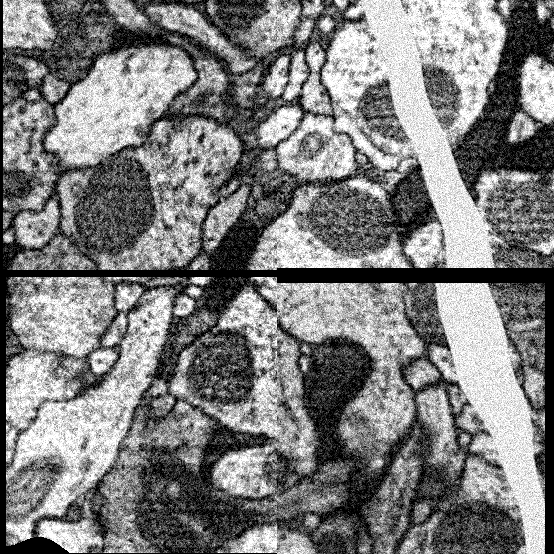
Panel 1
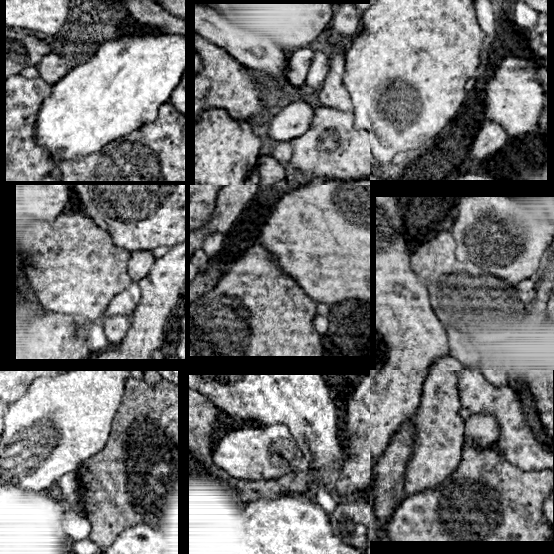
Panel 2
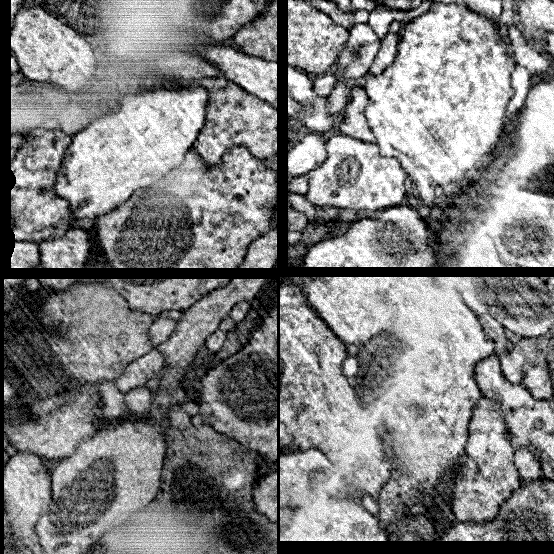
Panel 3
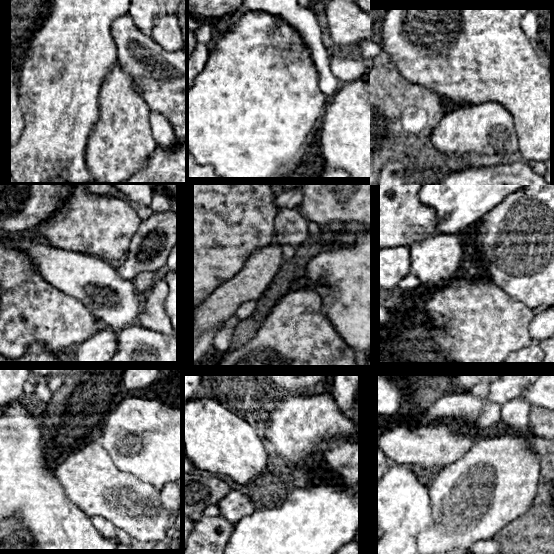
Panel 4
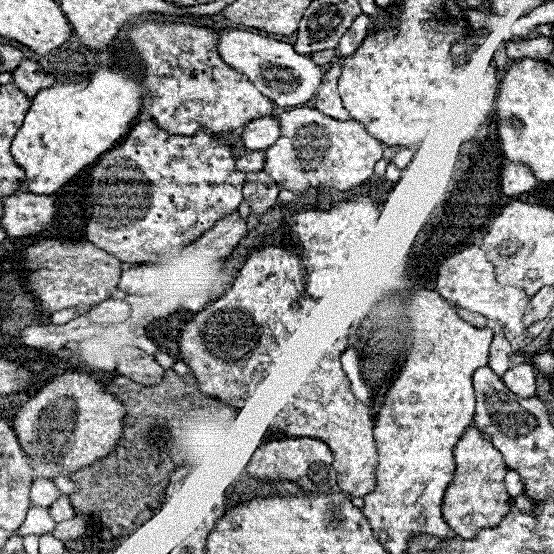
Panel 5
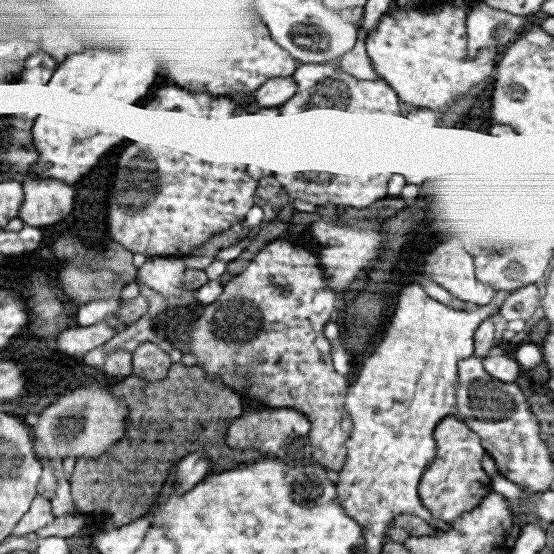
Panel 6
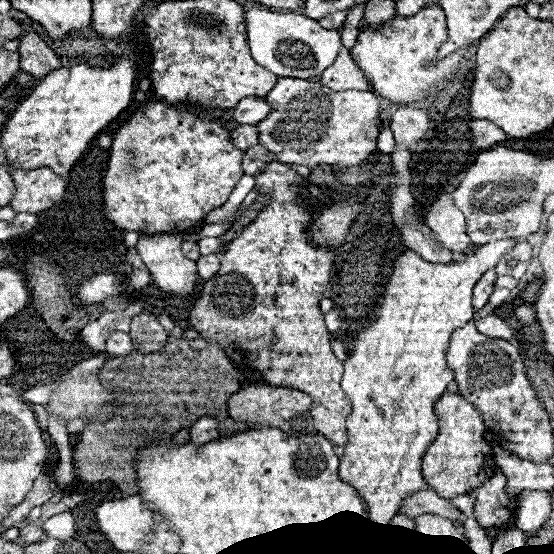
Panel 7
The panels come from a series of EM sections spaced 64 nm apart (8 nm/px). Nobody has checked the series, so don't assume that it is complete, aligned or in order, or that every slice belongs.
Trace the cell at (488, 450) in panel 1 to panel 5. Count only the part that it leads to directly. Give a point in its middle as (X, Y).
(514, 482)

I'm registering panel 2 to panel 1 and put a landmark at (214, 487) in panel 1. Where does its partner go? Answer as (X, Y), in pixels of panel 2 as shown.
(217, 470)

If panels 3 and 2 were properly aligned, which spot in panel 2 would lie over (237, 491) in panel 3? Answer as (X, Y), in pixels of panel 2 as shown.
(199, 446)

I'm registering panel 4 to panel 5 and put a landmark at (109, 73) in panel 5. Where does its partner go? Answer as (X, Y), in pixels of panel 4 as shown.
(310, 500)

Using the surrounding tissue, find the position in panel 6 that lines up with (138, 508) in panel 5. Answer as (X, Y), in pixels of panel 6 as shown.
(139, 506)

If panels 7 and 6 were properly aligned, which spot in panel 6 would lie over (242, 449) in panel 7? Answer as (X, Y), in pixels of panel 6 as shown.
(239, 475)

